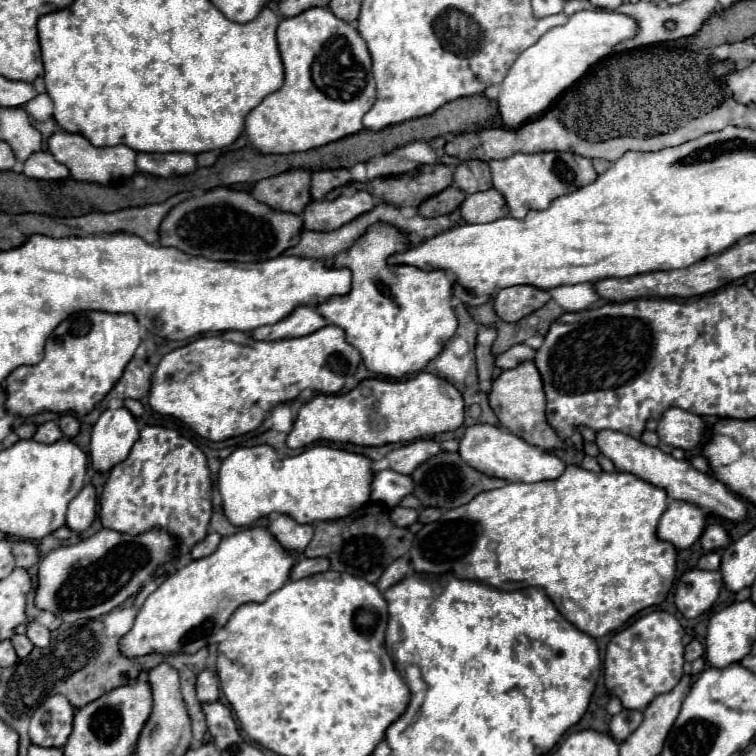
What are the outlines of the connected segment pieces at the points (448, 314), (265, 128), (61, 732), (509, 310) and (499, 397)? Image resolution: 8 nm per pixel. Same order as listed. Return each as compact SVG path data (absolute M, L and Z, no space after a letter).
M391 223L367 227L367 231L333 261L333 269L351 269L351 291L315 305L327 324L345 331L345 339L361 353L369 371L393 379L421 371L457 329L457 317L451 307L453 281L449 273L443 269L421 271L413 265L391 265L389 257L403 251L407 251L407 233Z
M327 7L307 9L291 19L281 19L277 27L277 45L285 67L285 83L245 117L245 135L253 147L261 153L295 153L359 133L363 129L363 113L375 103L375 81L371 75L371 55L357 29L337 19Z
M51 695L41 703L29 725L31 743L41 747L63 747L73 727L75 707L63 695Z
M515 285L501 289L495 297L495 311L503 321L519 321L529 313L541 309L551 299L549 291L533 287L533 285Z
M525 361L511 371L503 371L491 385L491 407L499 417L499 423L507 427L507 431L519 435L531 445L541 449L565 449L569 443L563 441L545 419L545 391L541 375L533 361Z

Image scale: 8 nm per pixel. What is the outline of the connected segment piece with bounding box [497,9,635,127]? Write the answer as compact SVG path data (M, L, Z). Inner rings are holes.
M591 9L569 17L565 25L547 31L535 45L525 49L509 69L499 91L499 111L507 127L519 127L523 121L539 117L547 107L571 87L583 73L599 59L603 59L613 45L635 35L635 21L615 11Z

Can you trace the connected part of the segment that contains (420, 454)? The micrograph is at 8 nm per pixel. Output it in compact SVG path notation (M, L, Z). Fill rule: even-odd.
M419 439L413 441L411 445L403 445L399 449L393 449L387 459L391 463L391 469L397 473L413 473L421 463L429 461L431 457L435 457L441 451L457 451L459 449L459 441L457 439L449 439L449 441L433 441L433 439Z

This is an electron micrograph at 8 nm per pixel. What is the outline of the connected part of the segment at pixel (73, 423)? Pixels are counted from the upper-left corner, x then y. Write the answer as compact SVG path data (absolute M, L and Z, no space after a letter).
M63 415L63 417L59 419L59 427L61 427L63 435L69 437L69 439L79 433L79 421L77 421L77 417L73 417L73 415Z

